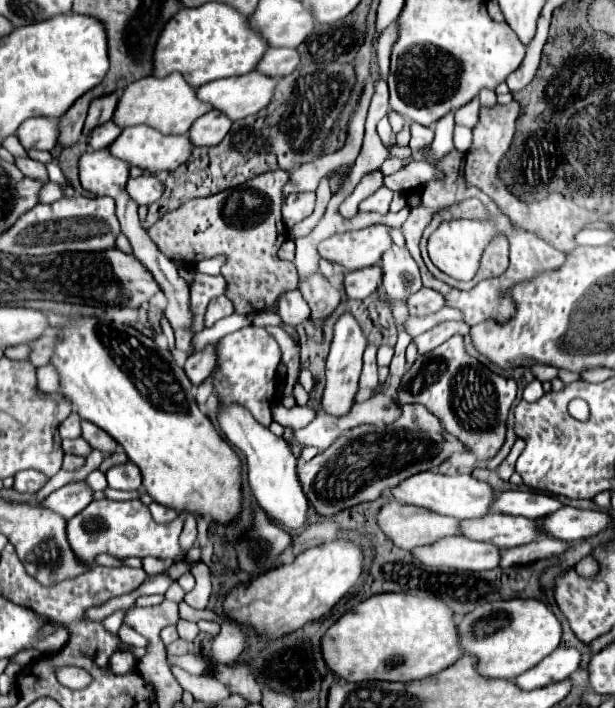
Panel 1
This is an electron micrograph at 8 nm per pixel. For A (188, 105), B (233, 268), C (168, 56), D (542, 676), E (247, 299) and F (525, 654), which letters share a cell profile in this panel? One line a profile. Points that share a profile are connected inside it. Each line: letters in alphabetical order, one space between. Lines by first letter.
A
B E
C
D
F

